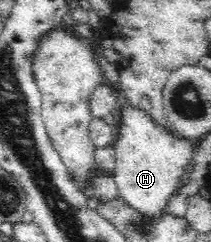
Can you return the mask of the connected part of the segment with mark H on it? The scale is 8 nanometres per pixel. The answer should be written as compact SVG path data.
M123 106L118 113L118 140L114 143L116 167L113 180L118 188L118 199L127 206L129 212L158 223L170 198L178 193L183 185L182 175L189 171L193 154L192 142L172 138L164 130L150 123L140 112Z

